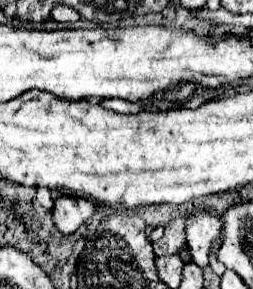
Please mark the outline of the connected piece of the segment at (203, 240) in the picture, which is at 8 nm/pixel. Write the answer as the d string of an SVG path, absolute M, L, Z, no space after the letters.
M196 211L190 215L188 219L188 227L186 227L186 241L188 241L188 247L190 247L190 255L192 255L192 261L206 269L210 265L210 249L212 249L212 243L218 241L222 235L222 221L206 211Z

